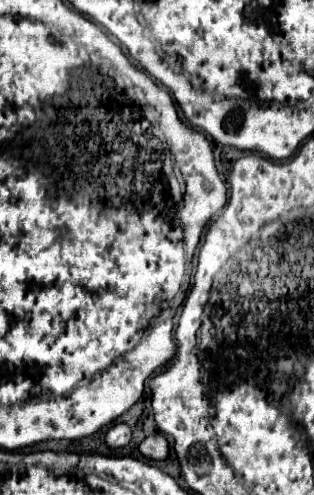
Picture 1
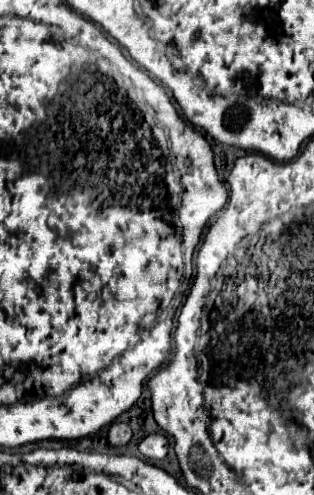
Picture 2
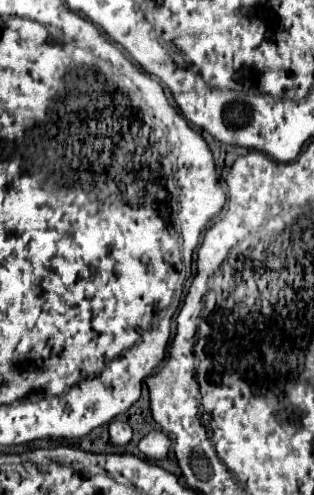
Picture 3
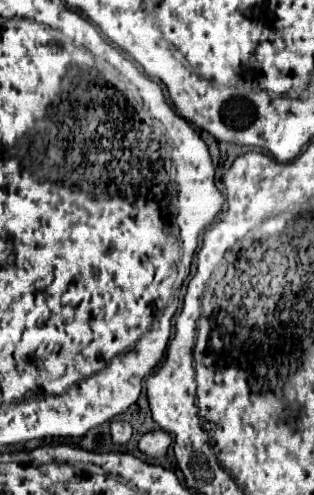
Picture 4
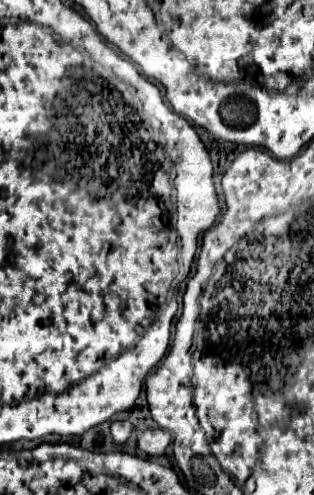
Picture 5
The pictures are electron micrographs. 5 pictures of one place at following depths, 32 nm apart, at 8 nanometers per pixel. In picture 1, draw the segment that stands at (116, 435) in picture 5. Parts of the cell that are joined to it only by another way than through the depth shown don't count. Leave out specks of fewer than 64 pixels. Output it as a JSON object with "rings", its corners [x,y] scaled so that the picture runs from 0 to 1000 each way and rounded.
{"rings":[[[369,857],[369,861],[357,861],[344,869],[338,897],[350,905],[389,905],[389,901],[401,901],[414,893],[414,885],[420,885],[420,873],[414,873],[408,857]]]}

